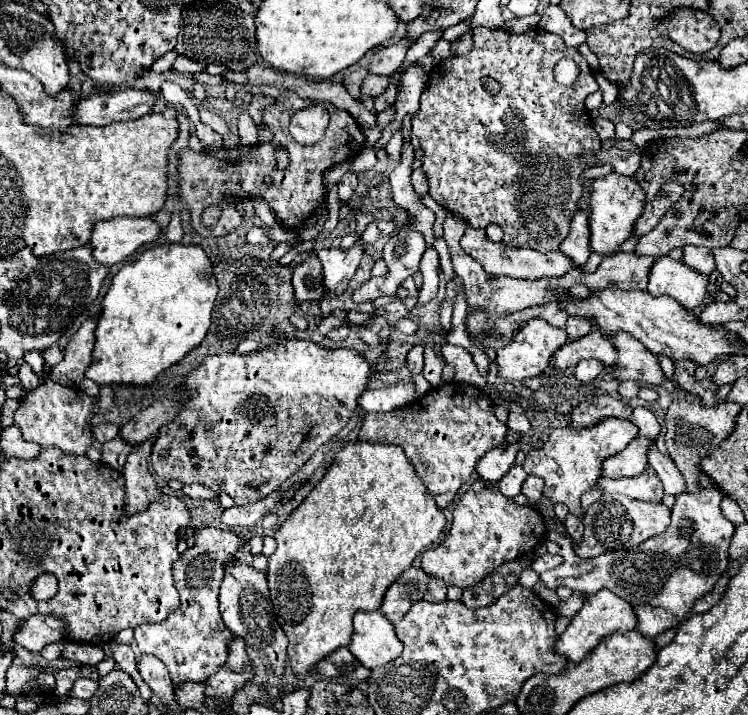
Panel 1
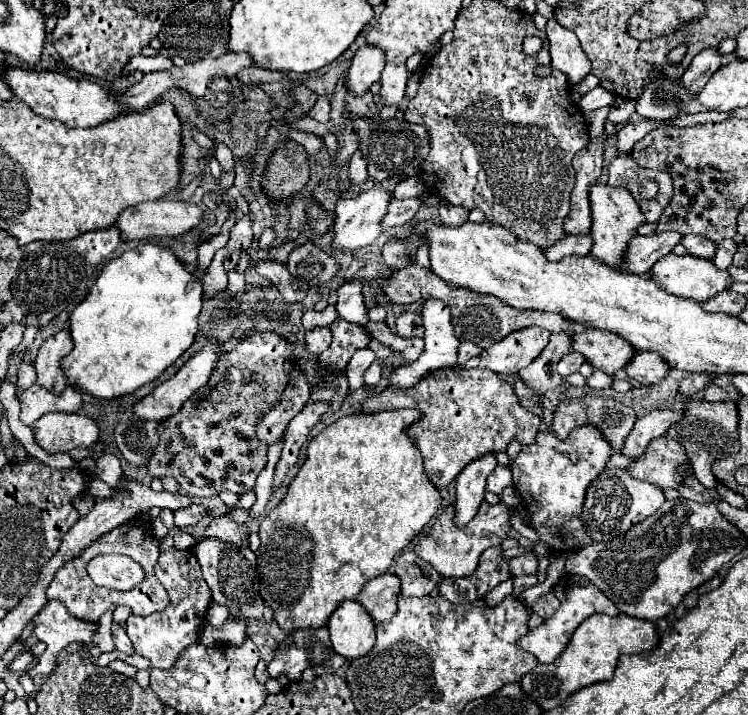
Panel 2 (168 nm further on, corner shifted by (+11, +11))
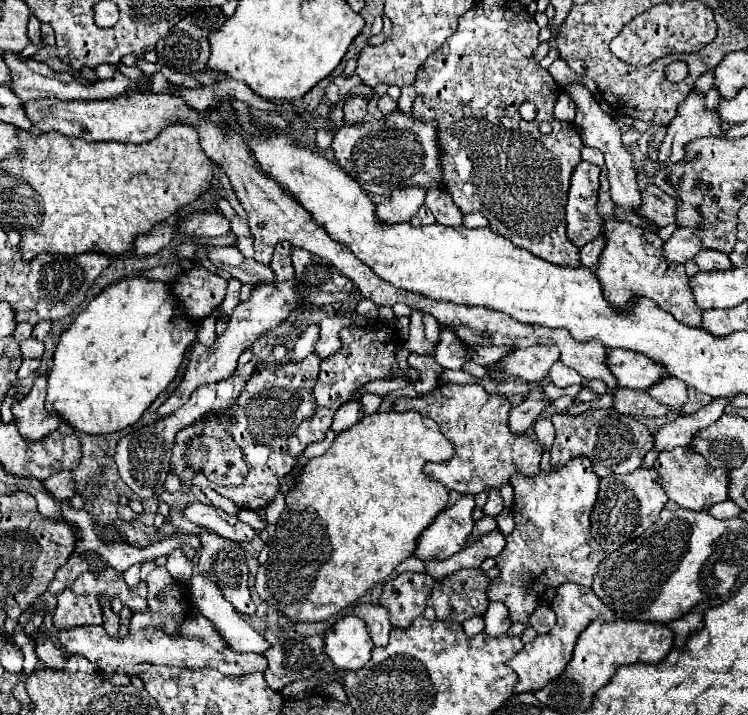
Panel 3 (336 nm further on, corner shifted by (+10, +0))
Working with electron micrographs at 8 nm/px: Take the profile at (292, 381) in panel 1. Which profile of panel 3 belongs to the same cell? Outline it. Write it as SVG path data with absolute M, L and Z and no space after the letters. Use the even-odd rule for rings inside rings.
M208 412L194 424L186 426L176 434L174 448L172 448L172 462L170 474L178 476L184 486L192 486L192 478L202 472L208 480L218 486L238 486L244 482L248 466L242 460L242 450L234 442L232 434L228 434L228 426L234 422L234 414L222 412Z

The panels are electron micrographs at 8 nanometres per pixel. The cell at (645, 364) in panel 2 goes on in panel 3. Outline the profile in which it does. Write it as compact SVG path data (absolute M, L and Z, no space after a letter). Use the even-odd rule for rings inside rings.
M664 376L660 382L656 382L654 386L650 386L646 392L654 400L658 400L658 402L670 406L670 408L674 408L674 412L680 412L682 406L684 406L684 402L688 400L686 390L688 390L688 386L682 380L678 380L674 376Z

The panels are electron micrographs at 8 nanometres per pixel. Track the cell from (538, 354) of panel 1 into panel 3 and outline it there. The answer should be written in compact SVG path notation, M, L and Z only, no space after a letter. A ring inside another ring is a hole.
M528 346L528 348L514 348L510 354L502 356L498 362L486 366L486 374L494 382L504 382L508 378L520 378L528 384L540 382L550 366L558 360L560 352L554 346Z

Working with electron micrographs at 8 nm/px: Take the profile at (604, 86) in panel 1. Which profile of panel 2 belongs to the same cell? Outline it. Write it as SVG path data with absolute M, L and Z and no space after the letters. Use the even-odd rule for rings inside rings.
M601 87L597 89L591 89L587 91L583 97L581 97L581 111L583 113L589 113L589 111L595 111L595 109L601 109L601 107L607 107L613 103L613 95Z

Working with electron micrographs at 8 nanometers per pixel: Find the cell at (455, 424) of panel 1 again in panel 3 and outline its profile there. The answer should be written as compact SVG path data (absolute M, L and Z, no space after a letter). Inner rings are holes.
M440 384L436 390L424 396L404 396L404 400L398 398L392 404L394 412L418 410L422 416L438 422L442 434L454 444L454 456L444 462L428 462L424 472L444 488L460 494L478 494L484 488L500 488L516 470L526 476L532 476L540 470L542 446L536 444L528 434L514 434L510 430L510 408L512 406L506 396L490 394L482 384Z

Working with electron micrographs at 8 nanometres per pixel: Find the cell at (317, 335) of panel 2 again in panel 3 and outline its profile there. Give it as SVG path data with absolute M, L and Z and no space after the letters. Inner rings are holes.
M310 354L300 362L276 362L260 364L250 376L244 390L236 400L236 422L230 428L234 442L242 448L248 464L248 476L242 486L214 486L206 476L194 476L194 486L214 488L220 496L234 500L240 508L266 508L278 492L280 480L292 470L296 460L288 454L286 440L298 428L298 424L314 414L314 382L320 368L320 356Z

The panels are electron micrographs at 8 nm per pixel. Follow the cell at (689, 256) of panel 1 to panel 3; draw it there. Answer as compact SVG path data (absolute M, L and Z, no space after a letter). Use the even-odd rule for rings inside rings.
M704 248L702 252L698 252L698 256L694 256L694 262L696 262L698 268L704 270L704 272L710 272L710 270L728 270L728 268L732 268L732 264L730 264L730 260L728 260L726 254L718 252L718 250L706 250L706 248Z

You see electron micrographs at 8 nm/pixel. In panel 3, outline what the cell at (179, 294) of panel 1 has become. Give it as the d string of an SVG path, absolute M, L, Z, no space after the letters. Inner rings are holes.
M142 276L106 286L58 340L54 366L48 374L46 408L58 412L72 428L86 434L110 434L138 422L144 410L174 380L184 354L196 340L196 324L174 298L168 282Z

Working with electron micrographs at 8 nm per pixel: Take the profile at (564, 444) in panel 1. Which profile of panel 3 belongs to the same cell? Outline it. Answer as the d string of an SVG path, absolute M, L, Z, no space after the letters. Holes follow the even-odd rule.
M578 456L570 460L562 468L554 468L550 472L536 472L534 476L522 476L520 472L514 472L510 478L510 484L514 488L514 522L516 528L510 536L506 536L506 546L502 554L496 558L500 576L491 580L488 588L490 600L500 600L510 610L512 622L528 622L530 614L538 606L538 596L544 594L546 586L560 586L564 582L574 582L580 586L592 586L594 570L606 556L600 544L590 536L590 512L594 508L596 496L598 496L598 484L600 478L596 476L592 462L586 460L586 456Z

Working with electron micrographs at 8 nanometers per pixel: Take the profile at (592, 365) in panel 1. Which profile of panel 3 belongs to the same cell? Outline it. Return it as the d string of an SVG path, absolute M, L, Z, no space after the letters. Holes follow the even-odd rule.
M560 360L550 368L548 376L550 376L552 384L556 384L560 388L566 388L566 386L572 386L572 384L582 384L582 380L584 380L578 372L574 372L572 368L566 368Z

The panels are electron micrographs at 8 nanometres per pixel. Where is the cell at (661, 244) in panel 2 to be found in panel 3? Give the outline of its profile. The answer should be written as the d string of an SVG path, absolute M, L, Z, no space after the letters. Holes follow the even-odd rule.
M678 228L662 246L664 260L674 264L684 264L686 260L694 258L700 250L702 250L700 240L688 228Z

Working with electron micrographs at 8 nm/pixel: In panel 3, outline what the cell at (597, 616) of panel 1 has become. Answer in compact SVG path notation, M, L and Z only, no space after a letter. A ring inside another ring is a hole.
M566 582L562 586L558 586L554 600L550 602L550 606L556 612L556 626L548 632L538 636L534 642L526 644L510 662L508 666L518 674L518 688L516 694L520 692L536 692L538 688L544 688L550 680L554 680L556 676L560 676L566 668L566 664L572 658L576 640L580 636L580 632L594 620L604 620L604 622L614 622L616 616L614 612L592 592L592 588L574 584L574 582Z

